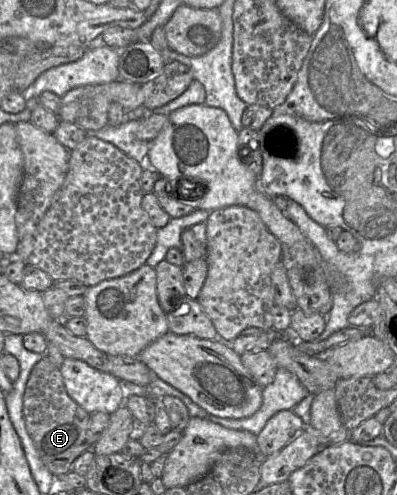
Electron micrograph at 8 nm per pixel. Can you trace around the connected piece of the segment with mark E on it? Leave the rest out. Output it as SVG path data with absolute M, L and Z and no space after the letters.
M47 354L31 370L24 392L23 416L41 460L55 477L69 473L75 460L94 446L87 438L91 414L68 395L60 368Z

